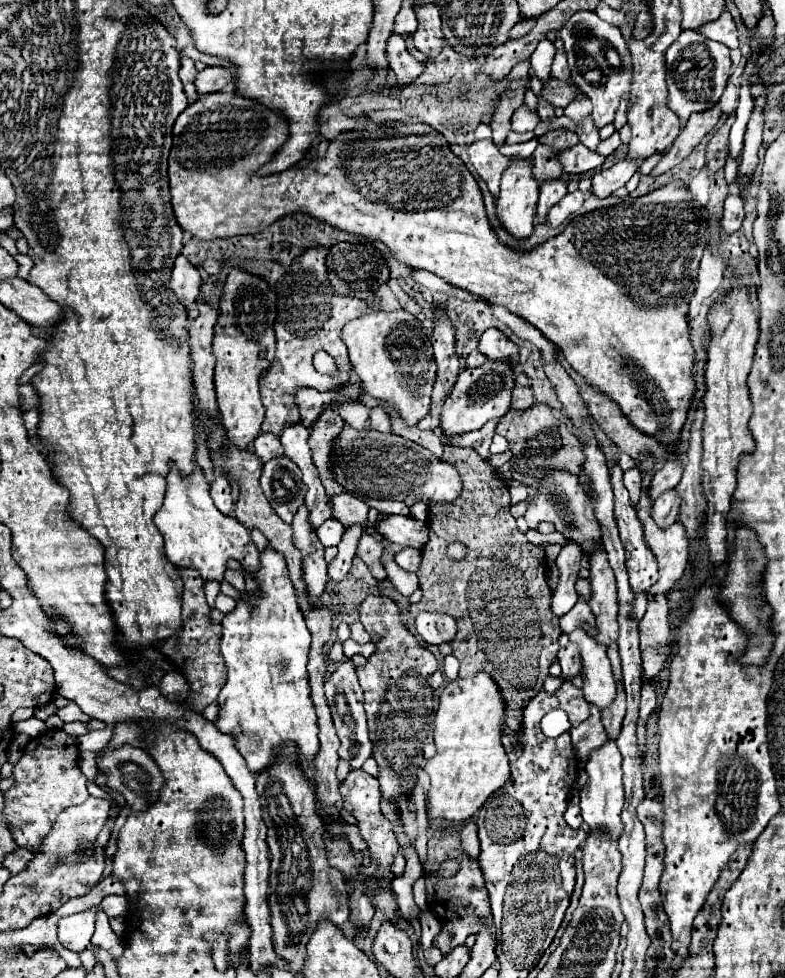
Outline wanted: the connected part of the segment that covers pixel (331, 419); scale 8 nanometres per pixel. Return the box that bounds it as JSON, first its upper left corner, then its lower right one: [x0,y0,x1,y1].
[309,401,347,495]

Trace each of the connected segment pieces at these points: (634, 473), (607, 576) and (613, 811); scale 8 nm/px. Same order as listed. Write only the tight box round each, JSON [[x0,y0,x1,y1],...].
[[623,467,643,507],[591,549,617,647],[579,739,623,841]]

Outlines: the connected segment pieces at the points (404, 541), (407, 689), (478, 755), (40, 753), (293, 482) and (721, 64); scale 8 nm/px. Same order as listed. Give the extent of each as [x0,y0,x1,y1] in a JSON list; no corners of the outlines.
[[373,515,429,549],[357,595,437,799],[425,673,509,829],[3,737,89,853],[261,455,307,525],[665,31,731,127]]

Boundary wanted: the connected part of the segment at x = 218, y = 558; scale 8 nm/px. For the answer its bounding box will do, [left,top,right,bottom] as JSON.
[155,469,259,583]

